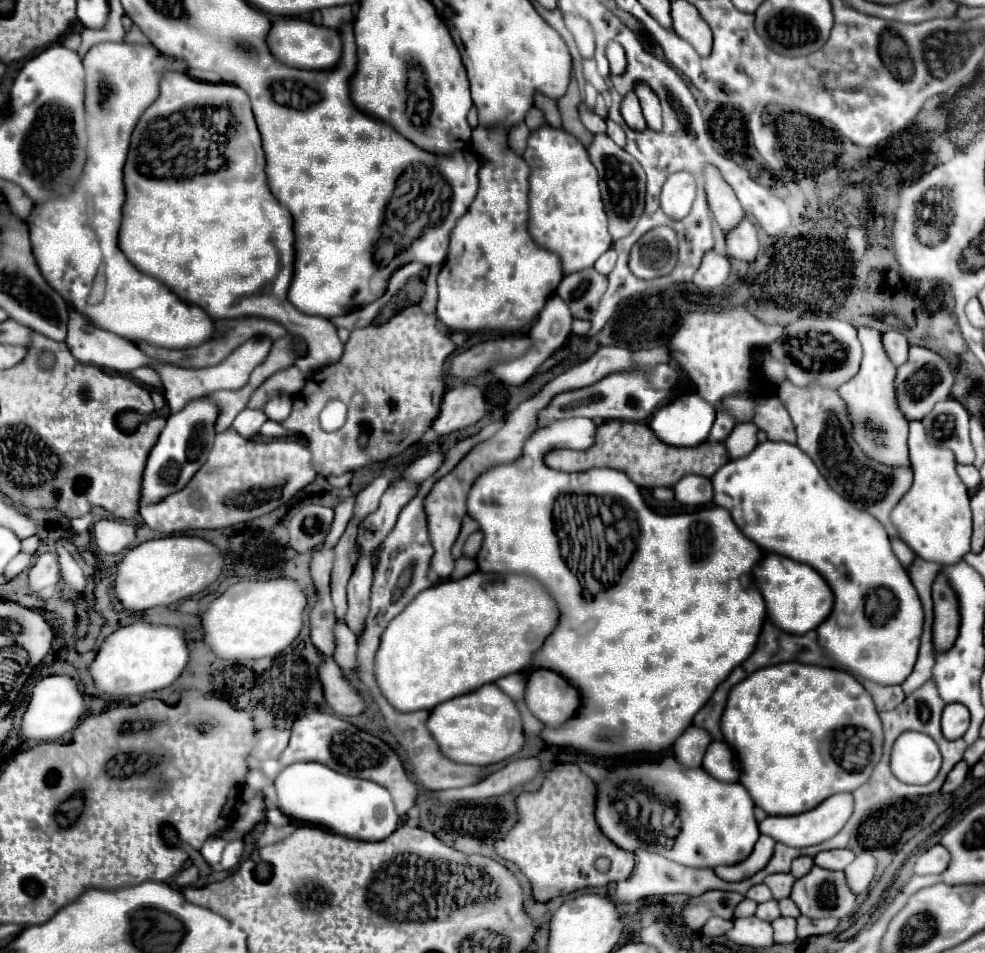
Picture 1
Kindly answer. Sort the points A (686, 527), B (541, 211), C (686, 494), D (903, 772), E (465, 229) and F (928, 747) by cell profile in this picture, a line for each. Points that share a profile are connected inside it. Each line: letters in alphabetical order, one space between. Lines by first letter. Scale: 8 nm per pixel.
A
B
C
D F
E

